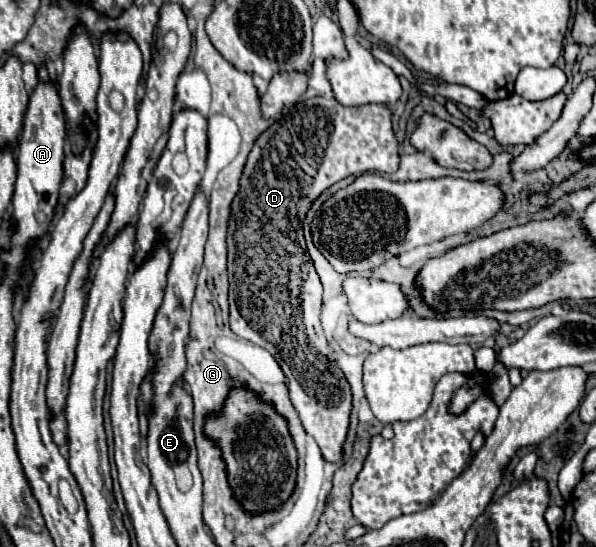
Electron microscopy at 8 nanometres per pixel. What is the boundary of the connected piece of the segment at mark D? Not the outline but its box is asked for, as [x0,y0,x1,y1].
[227,96,397,462]

